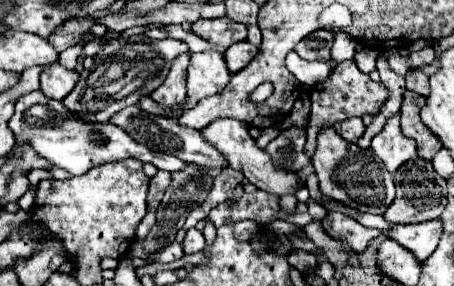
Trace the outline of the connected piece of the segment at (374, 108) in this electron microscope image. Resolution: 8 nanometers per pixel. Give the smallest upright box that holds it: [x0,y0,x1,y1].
[306,61,390,159]

